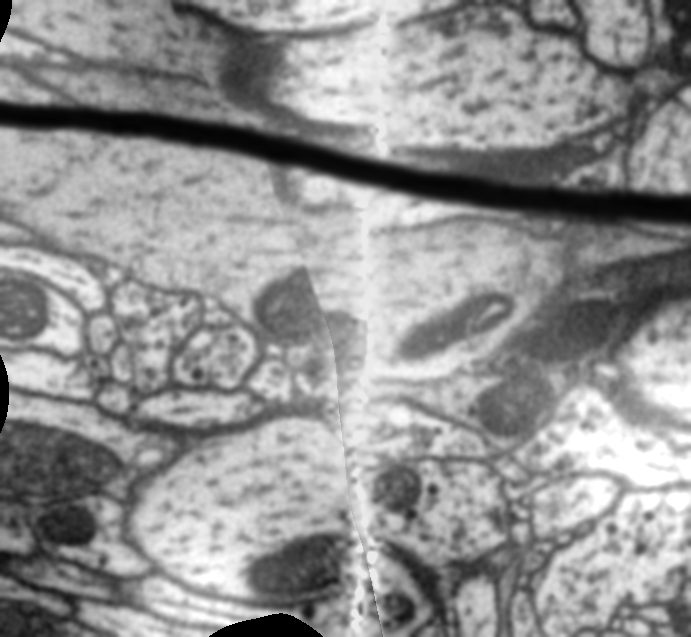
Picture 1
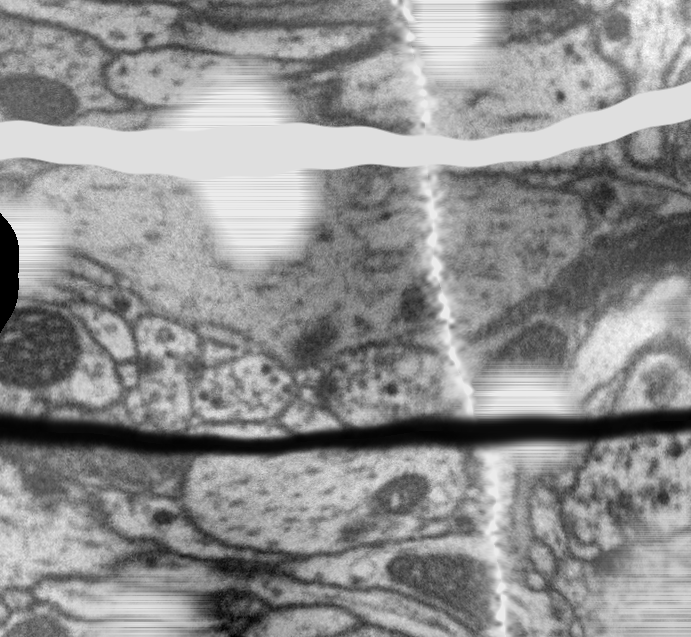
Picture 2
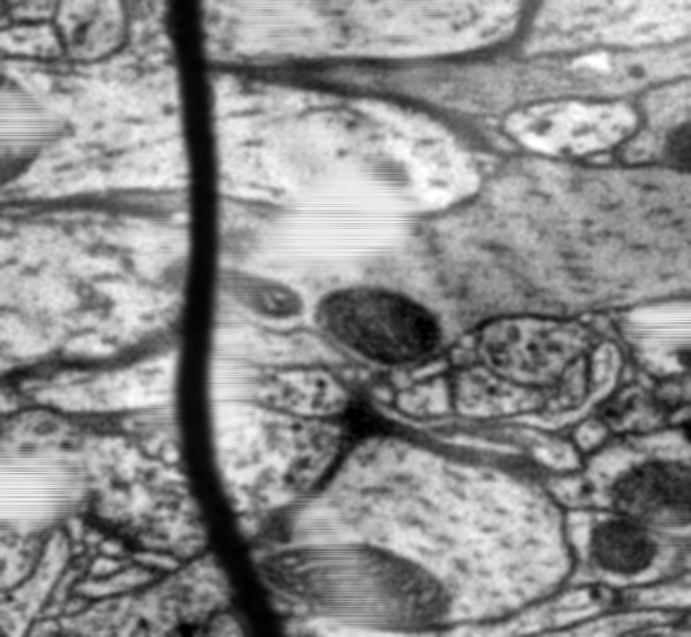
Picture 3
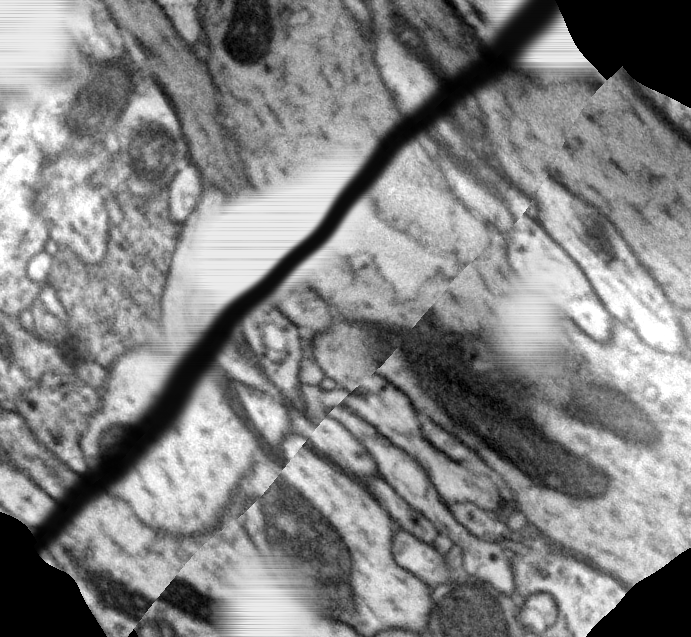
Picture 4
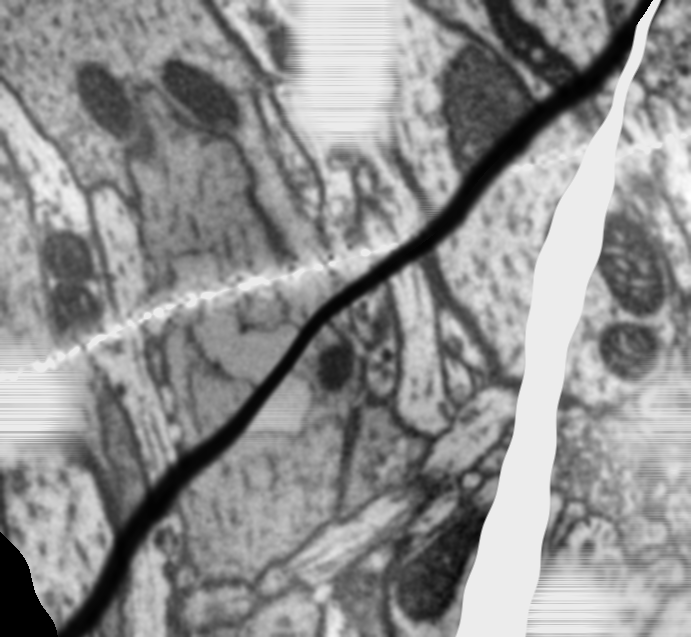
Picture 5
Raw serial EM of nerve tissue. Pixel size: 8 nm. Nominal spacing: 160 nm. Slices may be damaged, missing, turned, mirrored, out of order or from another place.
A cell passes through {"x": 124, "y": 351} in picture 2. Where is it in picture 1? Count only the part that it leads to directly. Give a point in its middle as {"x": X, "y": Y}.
{"x": 57, "y": 270}

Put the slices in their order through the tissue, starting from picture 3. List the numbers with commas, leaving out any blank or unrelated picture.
3, 1, 2, 5, 4

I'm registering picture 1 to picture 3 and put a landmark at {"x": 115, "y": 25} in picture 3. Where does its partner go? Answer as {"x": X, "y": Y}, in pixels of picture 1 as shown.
{"x": 642, "y": 146}

